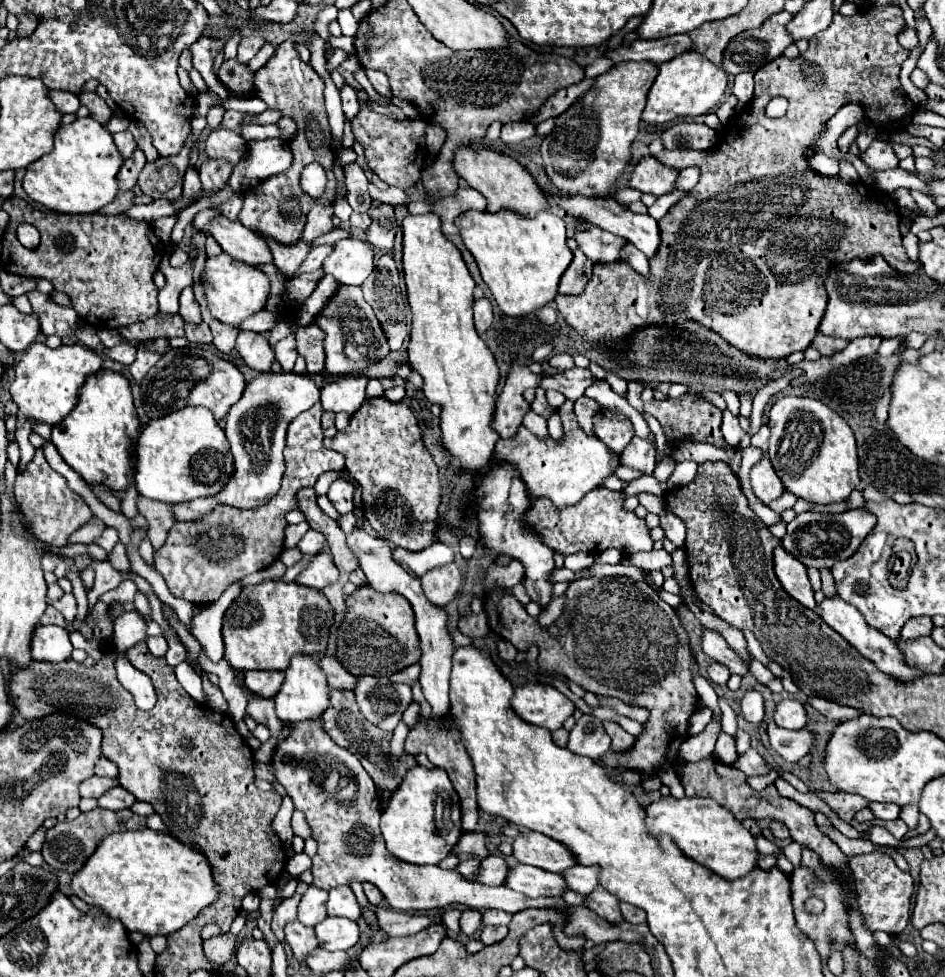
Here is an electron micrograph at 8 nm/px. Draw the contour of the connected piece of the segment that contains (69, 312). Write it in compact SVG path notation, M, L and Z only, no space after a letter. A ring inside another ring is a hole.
M34 290L28 294L28 298L32 304L32 312L40 320L40 330L46 336L50 336L50 334L66 336L66 334L70 334L72 326L76 326L78 314L72 308L62 308L56 302L50 302L48 294Z

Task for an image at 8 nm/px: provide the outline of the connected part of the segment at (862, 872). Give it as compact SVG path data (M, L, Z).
M872 852L868 856L854 856L850 858L850 868L856 880L858 904L860 912L866 920L870 930L882 930L892 936L902 932L910 920L912 910L912 896L914 896L914 880L910 872L900 870L894 860L882 860L880 852Z

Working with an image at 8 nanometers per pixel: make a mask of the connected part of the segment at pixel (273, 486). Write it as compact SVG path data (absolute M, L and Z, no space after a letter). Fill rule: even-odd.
M294 372L282 374L258 374L252 384L246 386L242 398L230 408L226 416L226 438L232 446L234 454L234 474L218 496L190 500L186 504L174 506L176 520L198 520L216 506L232 506L232 508L258 508L268 504L272 496L280 490L280 480L284 474L284 440L288 424L304 410L312 408L320 400L320 388L312 378Z

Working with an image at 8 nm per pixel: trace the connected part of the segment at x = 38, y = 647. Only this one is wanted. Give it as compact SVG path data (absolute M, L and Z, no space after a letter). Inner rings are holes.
M38 626L30 640L30 652L34 660L46 662L62 662L72 654L72 644L68 640L68 632L60 626Z

